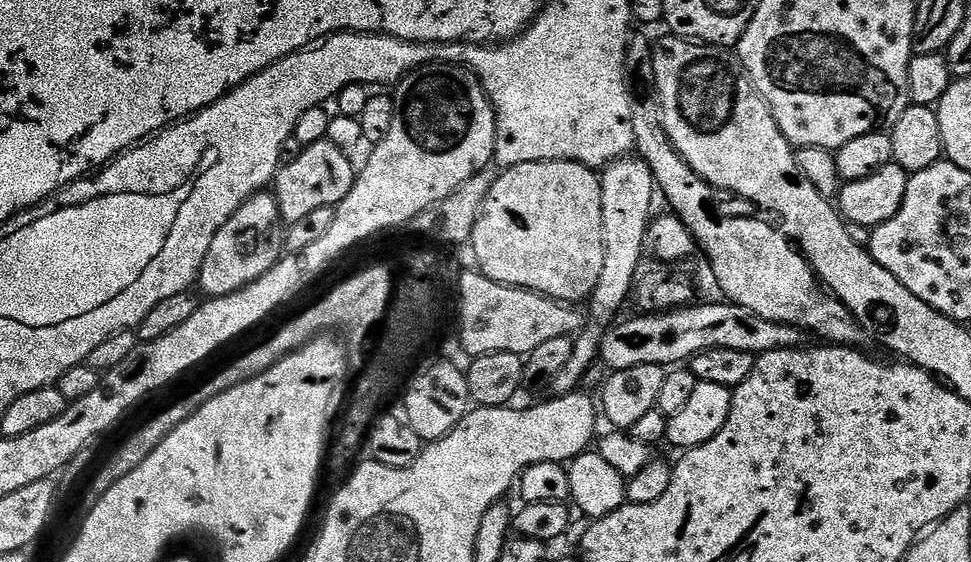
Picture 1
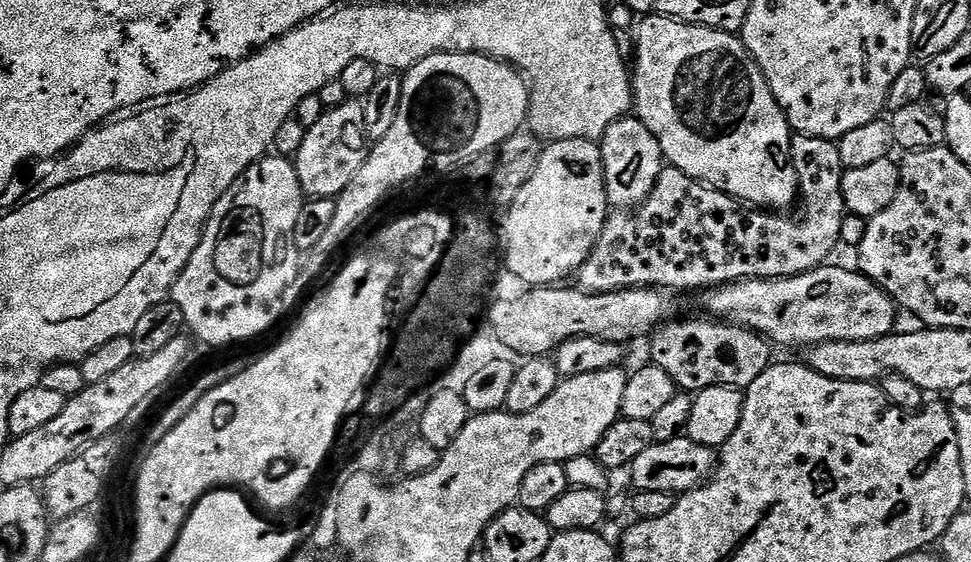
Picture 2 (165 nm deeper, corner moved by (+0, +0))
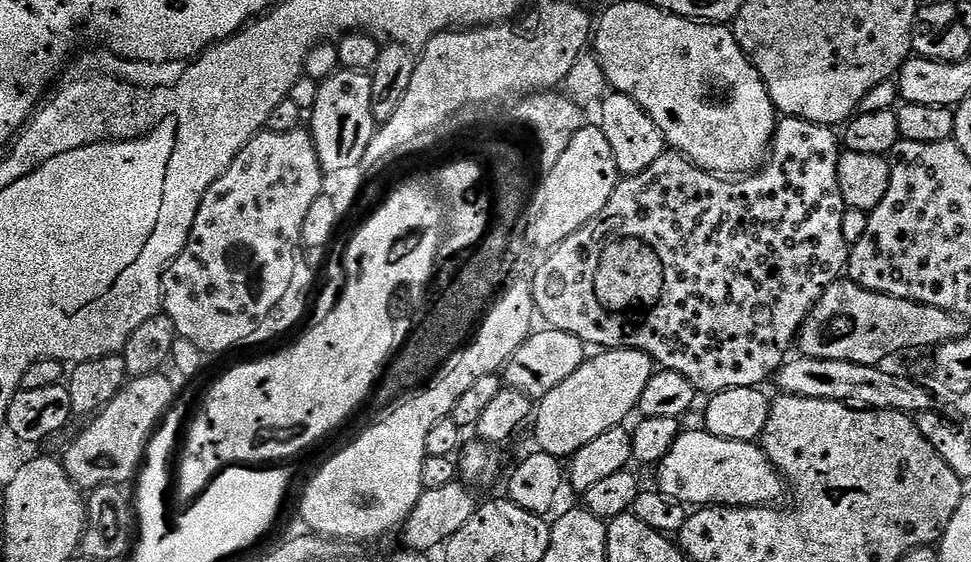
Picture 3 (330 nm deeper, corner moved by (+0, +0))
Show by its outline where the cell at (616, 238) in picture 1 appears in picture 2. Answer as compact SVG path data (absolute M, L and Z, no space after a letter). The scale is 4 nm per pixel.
M623 118L610 125L599 141L599 146L604 167L604 189L609 205L616 210L639 208L650 190L654 190L660 172L666 166L658 138L650 134L650 130L639 118Z

